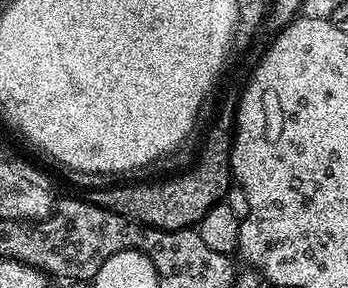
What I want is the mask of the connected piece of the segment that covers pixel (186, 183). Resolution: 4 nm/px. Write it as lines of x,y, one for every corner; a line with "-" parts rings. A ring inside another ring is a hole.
229,105
224,107
216,115
208,136
204,139
204,148
200,151
200,160
189,171
181,175
172,175
169,179
160,179
157,183
136,183
133,187
104,187
90,195
91,202
97,203
102,209
110,213
118,213
126,217
131,223
141,223
144,227
156,227
159,231
183,231
195,228
210,213
215,203
221,202
227,196
229,187
233,186
232,177
232,132
236,122
236,108

